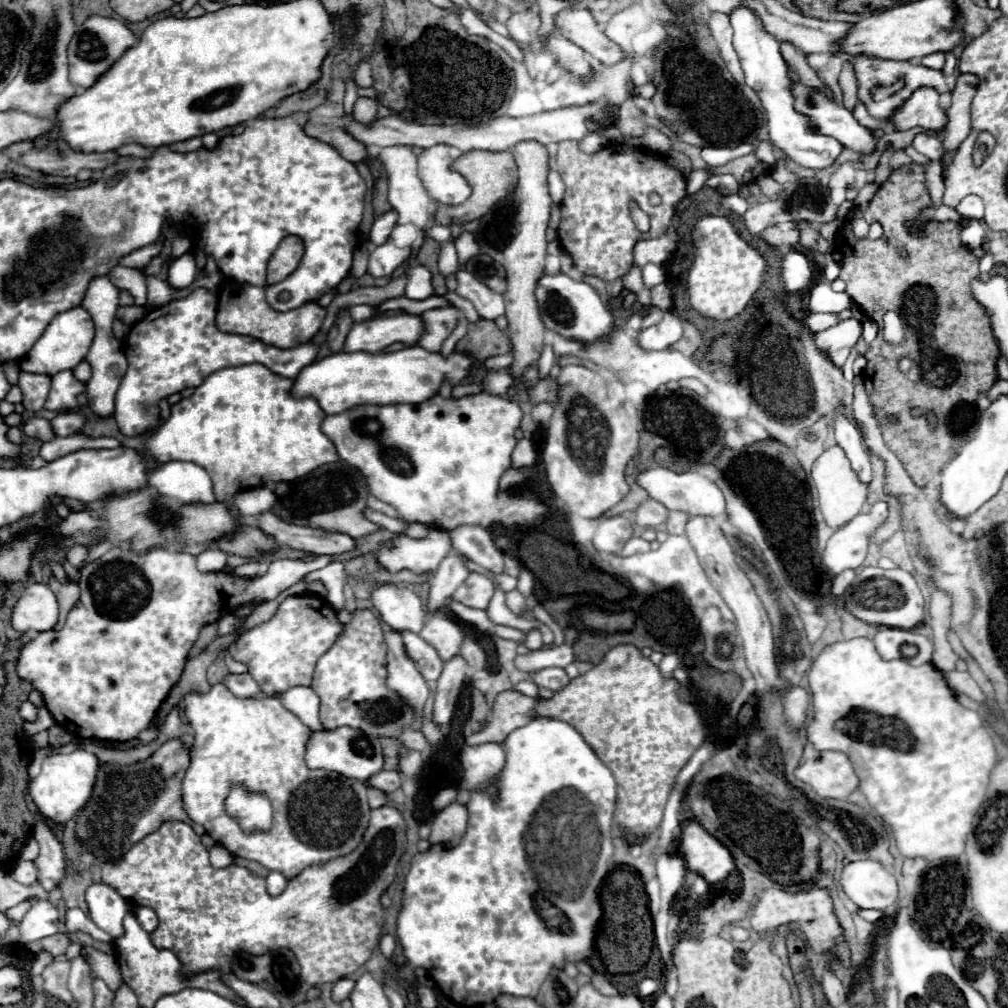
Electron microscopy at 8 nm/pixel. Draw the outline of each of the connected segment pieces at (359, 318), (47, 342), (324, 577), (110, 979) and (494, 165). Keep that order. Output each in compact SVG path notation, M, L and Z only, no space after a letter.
M353 306L349 310L349 316L353 318L353 322L363 322L373 316L373 308L371 306Z
M77 306L73 310L61 312L61 314L57 314L51 320L51 324L43 332L41 340L31 348L31 352L27 354L27 358L23 358L19 362L19 366L21 366L23 372L51 374L51 376L57 374L57 372L61 372L61 370L73 370L79 362L85 360L93 338L95 338L95 324L91 320L91 314L85 308Z
M331 562L329 566L303 576L303 582L309 584L309 582L315 582L317 578L325 584L325 588L329 592L327 602L331 604L331 608L341 610L343 608L343 586L347 582L347 574L343 570L343 564L341 562Z
M83 948L81 950L83 956L89 960L91 968L93 968L93 978L101 978L111 990L117 990L121 986L121 972L119 972L119 964L111 954L103 954L95 948Z
M471 150L471 152L463 154L455 162L455 170L461 172L469 180L469 184L473 188L473 194L461 206L437 206L437 214L435 214L437 216L437 224L445 224L445 226L447 224L465 224L465 222L471 222L471 220L483 216L483 212L489 212L519 182L517 174L515 174L517 168L515 168L515 160L513 160L511 152Z

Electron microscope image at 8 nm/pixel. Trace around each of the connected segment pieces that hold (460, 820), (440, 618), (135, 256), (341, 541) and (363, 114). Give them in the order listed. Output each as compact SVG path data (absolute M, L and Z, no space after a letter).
M453 802L435 816L431 826L433 834L429 836L429 842L431 844L445 842L449 846L455 846L463 836L465 828L467 828L467 808L459 802Z
M447 614L429 616L429 620L423 626L423 630L419 632L419 636L425 642L429 642L445 662L449 658L453 658L455 654L459 654L461 642L465 638L459 622Z
M159 242L159 244L147 246L147 248L135 250L135 252L127 254L127 256L123 256L123 260L119 260L119 262L121 262L121 266L129 266L129 268L145 268L151 262L151 258L155 258L163 250L163 246L165 244Z
M265 512L257 518L259 528L273 536L279 546L287 546L293 550L301 550L305 554L345 554L353 552L357 548L355 540L347 534L339 532L327 532L327 530L315 530L315 528L305 528L305 526L295 526L287 524L285 520L279 520L275 514Z
M359 98L355 102L355 110L353 110L353 118L363 124L363 126L371 126L375 124L377 118L377 102L371 98Z

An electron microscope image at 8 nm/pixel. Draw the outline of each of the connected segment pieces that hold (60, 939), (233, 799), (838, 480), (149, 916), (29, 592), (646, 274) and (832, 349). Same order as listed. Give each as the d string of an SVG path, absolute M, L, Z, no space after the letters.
M53 934L53 936L47 936L41 940L43 950L51 952L53 956L63 956L67 952L69 944L71 944L71 938L67 934Z
M233 786L227 800L227 812L239 820L245 832L267 830L271 826L271 802L263 794L251 794L243 786Z
M839 444L827 448L817 458L817 462L813 464L811 476L813 476L813 480L817 484L817 490L819 490L819 504L821 504L825 522L831 528L841 528L843 524L853 520L863 510L863 506L867 502L867 494L869 494L869 484L859 480L857 472L851 468L851 462L849 462L845 450Z
M135 906L135 918L137 922L143 926L145 932L155 932L155 928L159 926L159 920L157 920L157 914L151 910L151 908L143 908L143 906Z
M27 584L23 590L23 596L17 600L11 616L11 624L19 632L27 630L37 630L37 632L47 632L57 624L57 600L55 594L47 584Z
M647 264L647 266L643 266L643 282L645 282L645 286L651 290L653 286L665 282L665 270L663 270L661 266L657 266L657 264Z
M847 318L829 330L815 334L815 346L827 354L835 366L843 366L851 348L863 334L863 324L857 318Z

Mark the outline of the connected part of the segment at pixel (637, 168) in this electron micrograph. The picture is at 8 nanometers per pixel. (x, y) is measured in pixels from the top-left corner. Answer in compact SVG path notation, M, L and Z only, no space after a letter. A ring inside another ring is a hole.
M565 140L559 142L557 150L557 160L555 168L561 174L561 180L565 184L565 196L561 202L561 224L557 228L557 236L561 240L561 246L565 252L571 254L575 268L583 274L591 274L601 278L603 282L613 282L617 278L623 278L631 268L633 268L633 248L639 240L649 240L649 238L659 238L667 232L671 226L669 214L675 214L675 206L679 204L681 196L687 192L687 182L685 176L679 168L671 166L667 162L665 154L657 154L645 148L635 148L635 150L621 150L617 144L605 146L595 154L587 154L579 148L577 142ZM651 192L661 196L661 204L653 206L649 202ZM629 200L635 200L641 210L645 210L651 218L651 228L647 232L639 232L629 216Z

